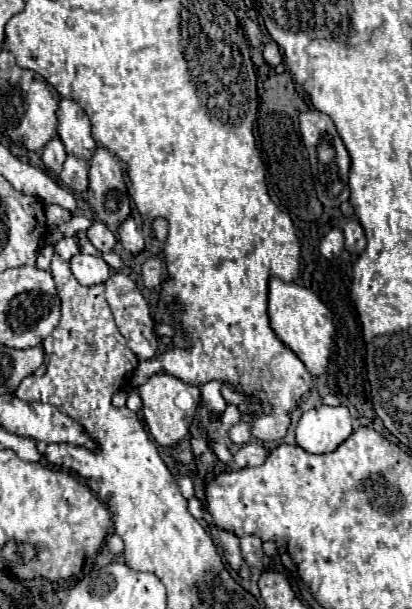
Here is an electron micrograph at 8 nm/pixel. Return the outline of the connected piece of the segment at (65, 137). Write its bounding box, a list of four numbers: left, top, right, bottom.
[57,99,97,161]

